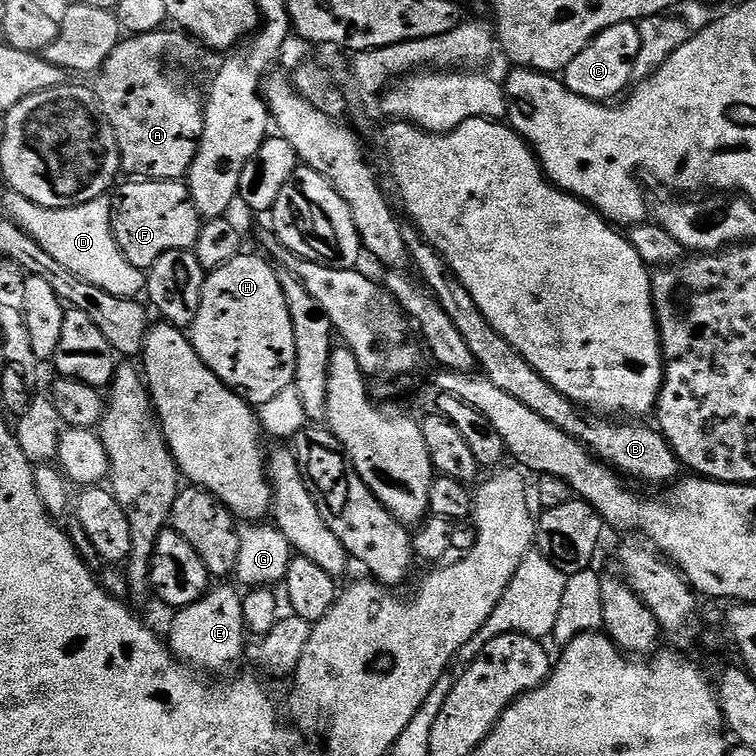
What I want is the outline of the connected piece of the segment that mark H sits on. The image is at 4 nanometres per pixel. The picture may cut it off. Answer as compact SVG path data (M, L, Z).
M242 254L226 262L226 266L218 266L205 275L202 302L198 306L198 314L190 329L190 339L198 358L225 386L244 397L249 404L263 406L282 393L282 390L294 384L296 378L294 322L290 322L286 294L282 294L282 286L276 277L277 269L263 255L260 255L261 257L248 255Z

